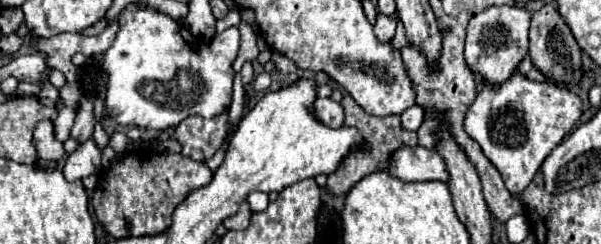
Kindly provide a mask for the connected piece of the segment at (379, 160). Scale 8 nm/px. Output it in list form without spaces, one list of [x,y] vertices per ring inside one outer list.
[[[345,92],[345,98],[341,102],[343,110],[345,110],[345,126],[355,126],[361,130],[365,142],[369,144],[369,150],[359,150],[359,152],[353,152],[345,158],[345,162],[341,164],[341,168],[337,172],[333,172],[327,180],[327,188],[333,192],[333,194],[345,194],[349,192],[363,176],[371,174],[371,172],[377,172],[377,170],[385,170],[385,166],[389,164],[389,158],[391,154],[409,144],[409,146],[415,146],[417,144],[417,134],[415,132],[407,132],[407,130],[401,130],[401,122],[399,122],[399,116],[371,116],[367,114],[347,92]]]

